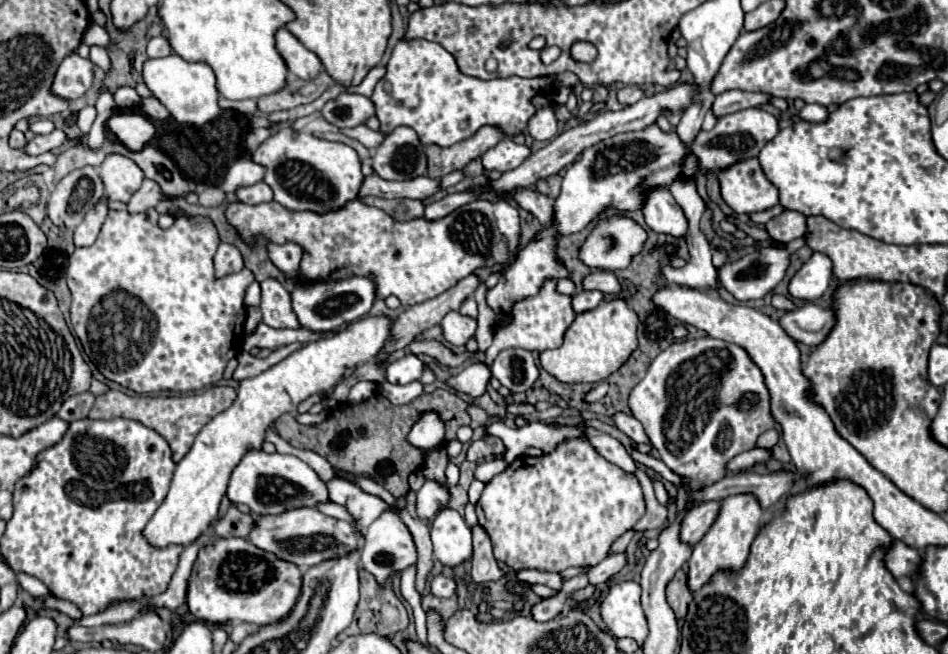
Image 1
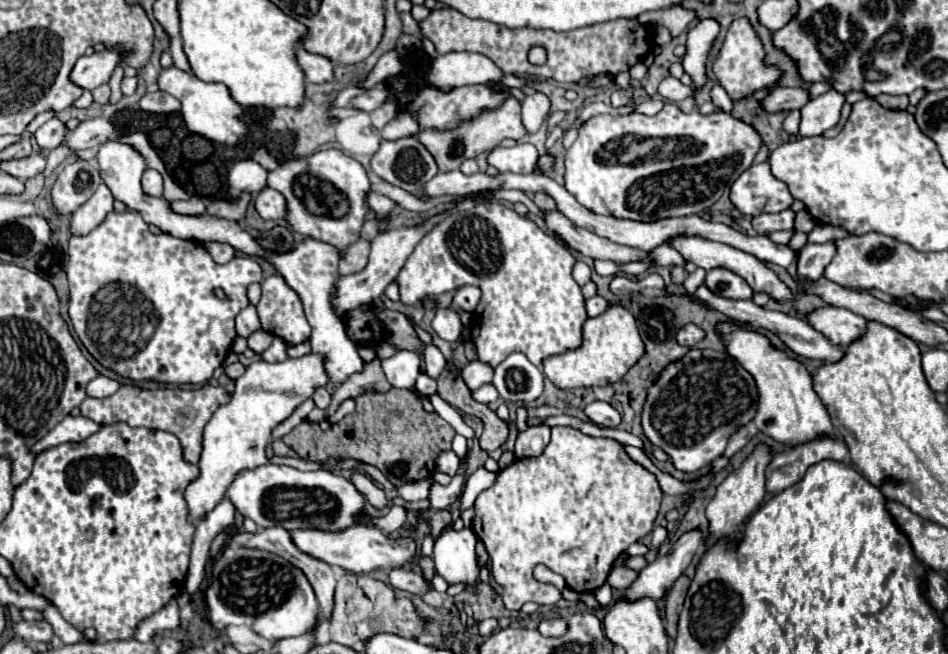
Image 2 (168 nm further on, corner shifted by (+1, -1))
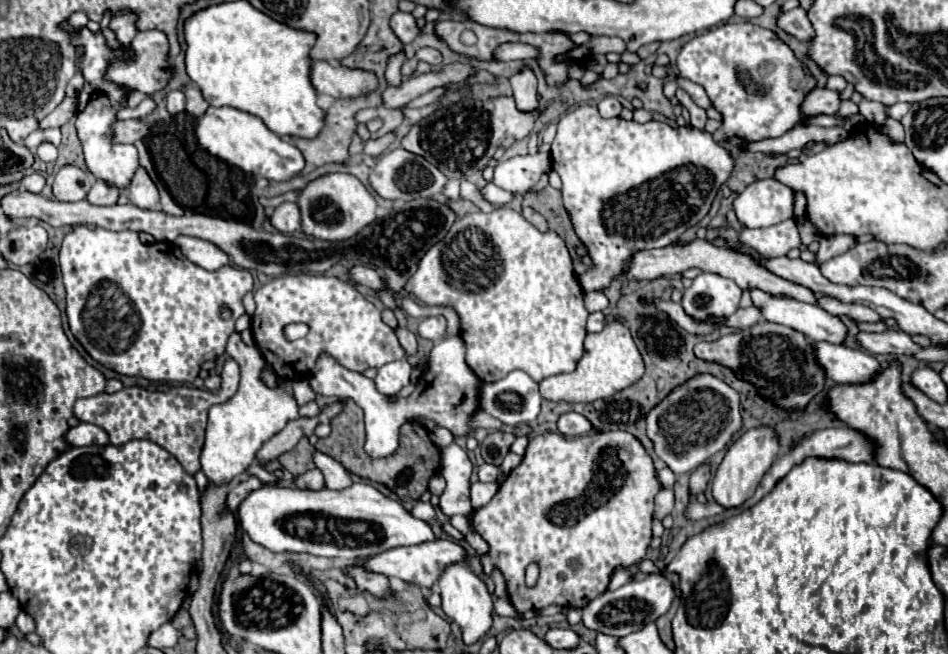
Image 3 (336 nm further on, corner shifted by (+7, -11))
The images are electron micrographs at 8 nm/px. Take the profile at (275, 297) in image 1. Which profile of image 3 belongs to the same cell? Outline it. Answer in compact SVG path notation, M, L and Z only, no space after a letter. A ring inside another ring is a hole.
M324 275L276 277L254 291L254 299L256 313L252 315L252 335L266 363L274 367L278 377L306 377L320 355L330 355L352 371L382 367L384 363L406 357L398 345L396 333L382 323L380 309L342 279ZM292 323L306 323L310 333L296 341L284 339L282 331Z

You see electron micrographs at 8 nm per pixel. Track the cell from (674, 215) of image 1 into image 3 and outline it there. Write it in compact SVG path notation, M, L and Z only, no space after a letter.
M752 287L748 289L750 293L750 299L752 299L752 305L756 309L760 309L762 317L770 323L778 323L778 325L786 325L786 327L792 327L796 331L800 331L806 339L810 341L830 341L830 343L842 343L844 337L846 337L846 327L844 323L826 313L824 309L816 307L816 305L808 305L808 303L802 303L802 301L794 301L794 299L786 299L786 297L776 297L776 295L770 295L758 287Z

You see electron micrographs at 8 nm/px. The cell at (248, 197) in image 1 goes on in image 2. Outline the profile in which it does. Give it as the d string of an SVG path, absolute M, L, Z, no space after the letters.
M262 189L260 195L254 199L254 205L256 205L256 211L260 213L262 219L284 219L288 209L286 209L286 203L284 203L284 195L280 195L276 189Z

